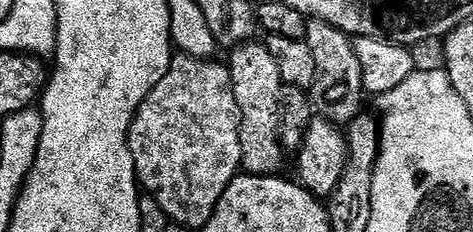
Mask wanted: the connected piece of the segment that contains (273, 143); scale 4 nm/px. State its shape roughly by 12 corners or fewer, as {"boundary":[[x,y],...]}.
{"boundary":[[262,42],[229,56],[241,171],[277,176],[283,83]]}

